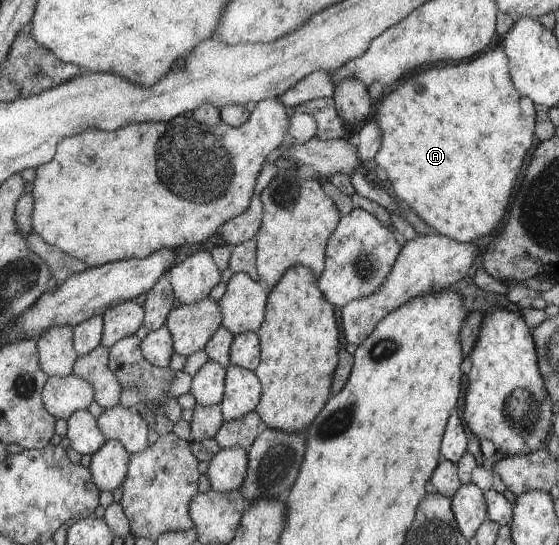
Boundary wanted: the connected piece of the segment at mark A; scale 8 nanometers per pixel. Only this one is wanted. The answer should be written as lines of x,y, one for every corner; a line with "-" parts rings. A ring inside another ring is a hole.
503,47
490,48
485,55
480,55
471,59
471,61
461,61
457,65
443,65
443,67
429,67
429,69
421,69
419,73
407,77
397,89
385,92
383,97
374,106
374,112
370,117
377,121
379,129
381,129
383,141
374,161
377,167
382,167
387,173
387,187
391,194
402,204
407,206
410,211
415,212
427,225
433,227
441,235
449,236
451,239
465,243
465,241
473,241
475,237
483,237
487,233
491,233
497,223
503,219
509,207
509,199
511,199
511,191
515,186
521,165
525,161
525,156
533,145
533,137
535,137
534,125
536,120
535,104
529,97
522,96
519,90
513,85
509,73
509,60

